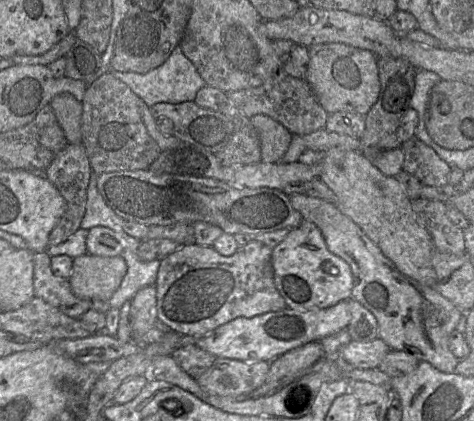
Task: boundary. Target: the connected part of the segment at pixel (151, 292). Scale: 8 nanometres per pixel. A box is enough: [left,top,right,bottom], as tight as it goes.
[131,286,159,335]

